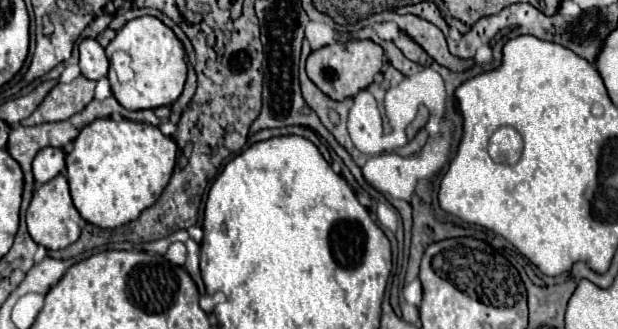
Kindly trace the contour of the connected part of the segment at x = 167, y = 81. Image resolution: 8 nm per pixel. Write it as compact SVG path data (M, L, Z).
M138 17L126 23L116 33L114 41L110 41L110 45L106 47L106 55L112 55L118 49L132 57L132 69L134 69L134 79L128 83L120 83L114 71L108 73L112 93L124 109L130 111L158 109L164 105L172 105L180 97L186 81L184 47L178 41L178 37L172 33L172 29L168 29L160 19Z

